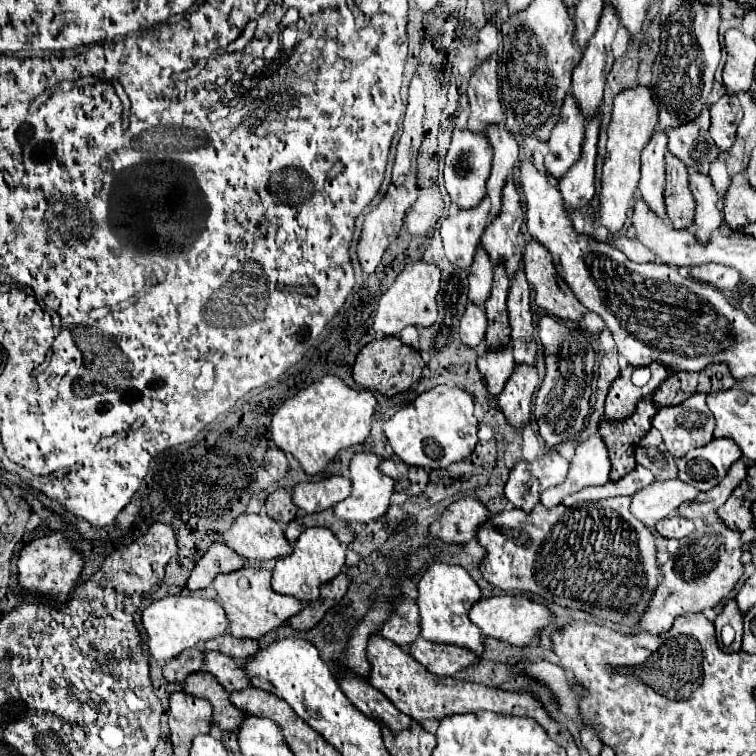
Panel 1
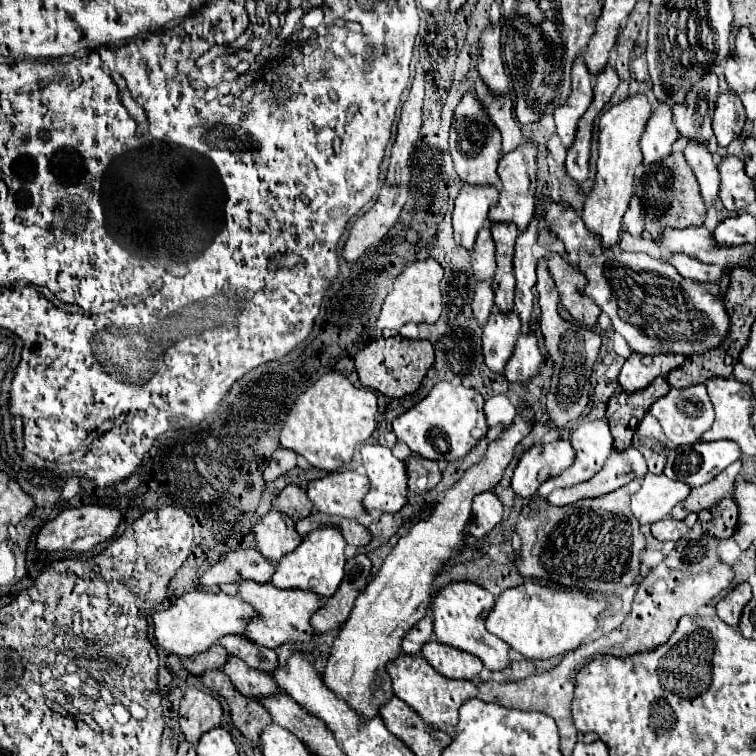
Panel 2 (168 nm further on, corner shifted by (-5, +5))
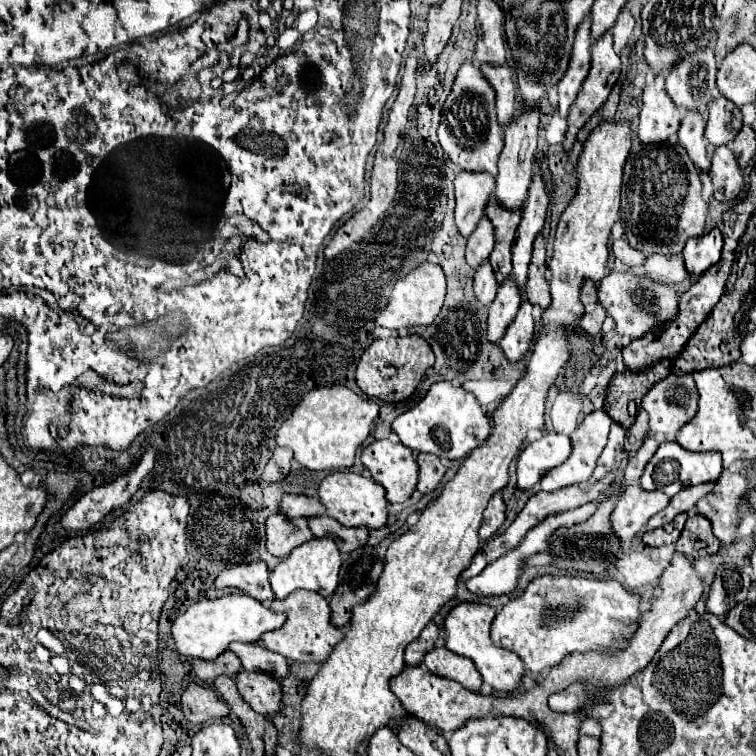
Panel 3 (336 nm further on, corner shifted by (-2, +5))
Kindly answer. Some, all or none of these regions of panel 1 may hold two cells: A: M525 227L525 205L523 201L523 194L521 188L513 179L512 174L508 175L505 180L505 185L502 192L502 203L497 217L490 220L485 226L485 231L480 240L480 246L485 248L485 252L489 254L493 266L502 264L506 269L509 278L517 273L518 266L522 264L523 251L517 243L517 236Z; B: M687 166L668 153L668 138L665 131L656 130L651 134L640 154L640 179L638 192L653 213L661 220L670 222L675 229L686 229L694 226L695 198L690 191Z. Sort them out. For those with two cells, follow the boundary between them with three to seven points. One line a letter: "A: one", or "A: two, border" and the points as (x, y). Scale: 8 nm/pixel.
A: one
B: two, border (667, 152), (664, 158), (665, 179), (663, 188), (663, 202), (667, 220)

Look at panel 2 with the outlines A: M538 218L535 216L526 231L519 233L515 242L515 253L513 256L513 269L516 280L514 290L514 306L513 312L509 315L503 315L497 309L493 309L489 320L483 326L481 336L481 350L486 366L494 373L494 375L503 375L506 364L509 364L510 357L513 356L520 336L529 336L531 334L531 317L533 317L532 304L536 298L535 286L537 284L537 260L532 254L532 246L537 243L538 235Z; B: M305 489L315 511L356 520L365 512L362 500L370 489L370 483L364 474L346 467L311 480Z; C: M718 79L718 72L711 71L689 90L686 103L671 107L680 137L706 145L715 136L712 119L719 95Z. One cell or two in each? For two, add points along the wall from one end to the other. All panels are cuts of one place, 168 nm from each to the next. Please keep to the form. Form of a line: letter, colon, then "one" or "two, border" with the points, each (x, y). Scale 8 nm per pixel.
A: two, border (513, 311), (518, 316), (521, 335)
B: one
C: one

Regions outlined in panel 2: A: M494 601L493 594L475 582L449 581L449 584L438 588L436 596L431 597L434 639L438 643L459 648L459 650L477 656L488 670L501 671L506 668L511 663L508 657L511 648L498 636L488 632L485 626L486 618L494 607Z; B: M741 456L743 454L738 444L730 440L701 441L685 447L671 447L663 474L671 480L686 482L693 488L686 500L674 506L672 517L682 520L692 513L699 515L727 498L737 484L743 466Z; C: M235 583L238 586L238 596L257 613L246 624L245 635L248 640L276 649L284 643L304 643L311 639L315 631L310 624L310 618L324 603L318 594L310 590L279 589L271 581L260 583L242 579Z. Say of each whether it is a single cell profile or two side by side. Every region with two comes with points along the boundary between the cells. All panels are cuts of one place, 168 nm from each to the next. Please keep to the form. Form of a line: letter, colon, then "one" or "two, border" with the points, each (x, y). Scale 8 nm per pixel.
A: one
B: two, border (740, 459), (736, 459), (714, 477), (693, 489)
C: one

